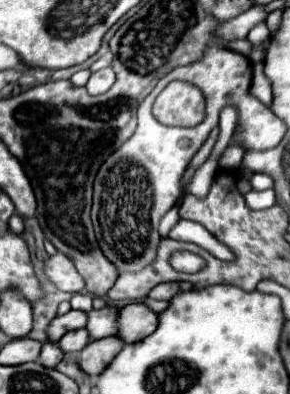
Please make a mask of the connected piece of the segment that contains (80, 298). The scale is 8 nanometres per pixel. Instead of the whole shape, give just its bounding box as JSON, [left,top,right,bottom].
[70,293,92,311]

